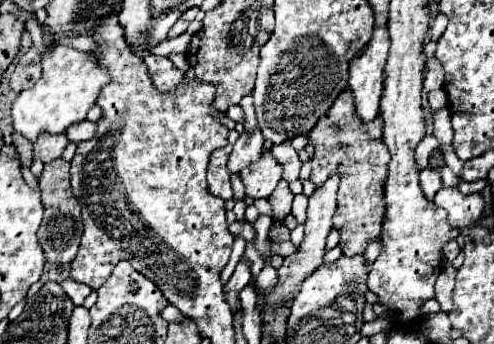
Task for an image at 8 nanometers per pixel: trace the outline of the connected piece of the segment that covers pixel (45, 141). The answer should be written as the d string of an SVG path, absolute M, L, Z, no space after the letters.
M42 134L34 144L34 158L48 164L62 156L66 144L68 144L66 134Z

